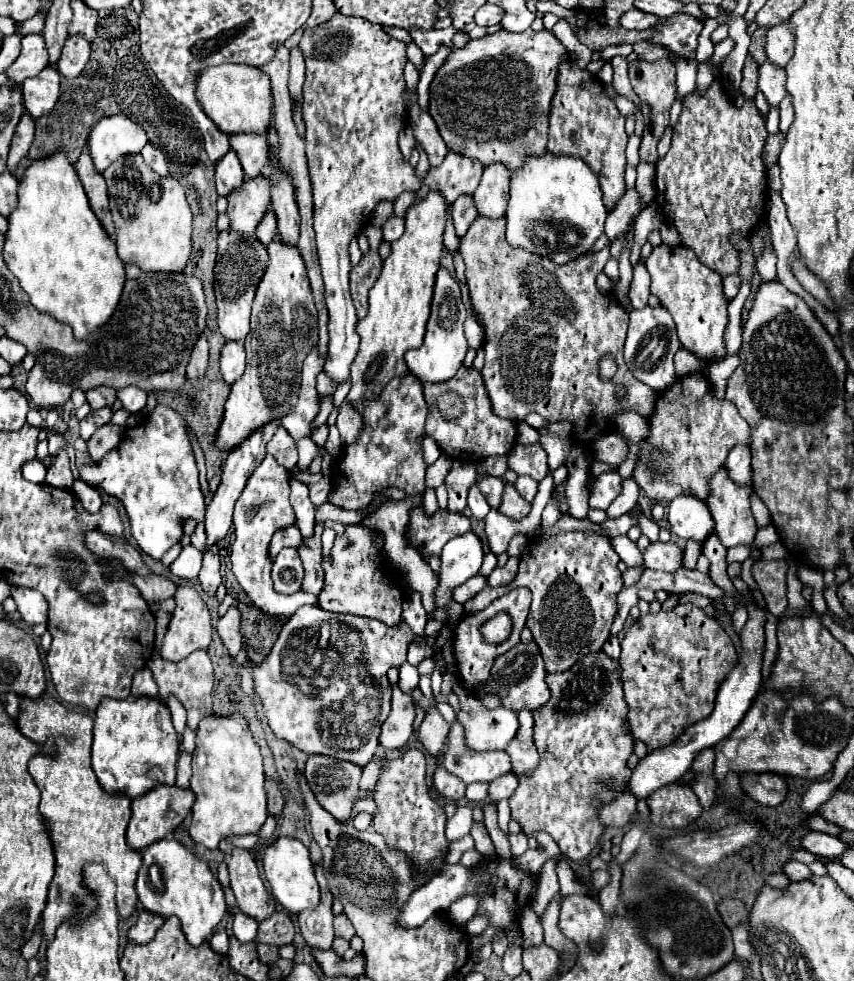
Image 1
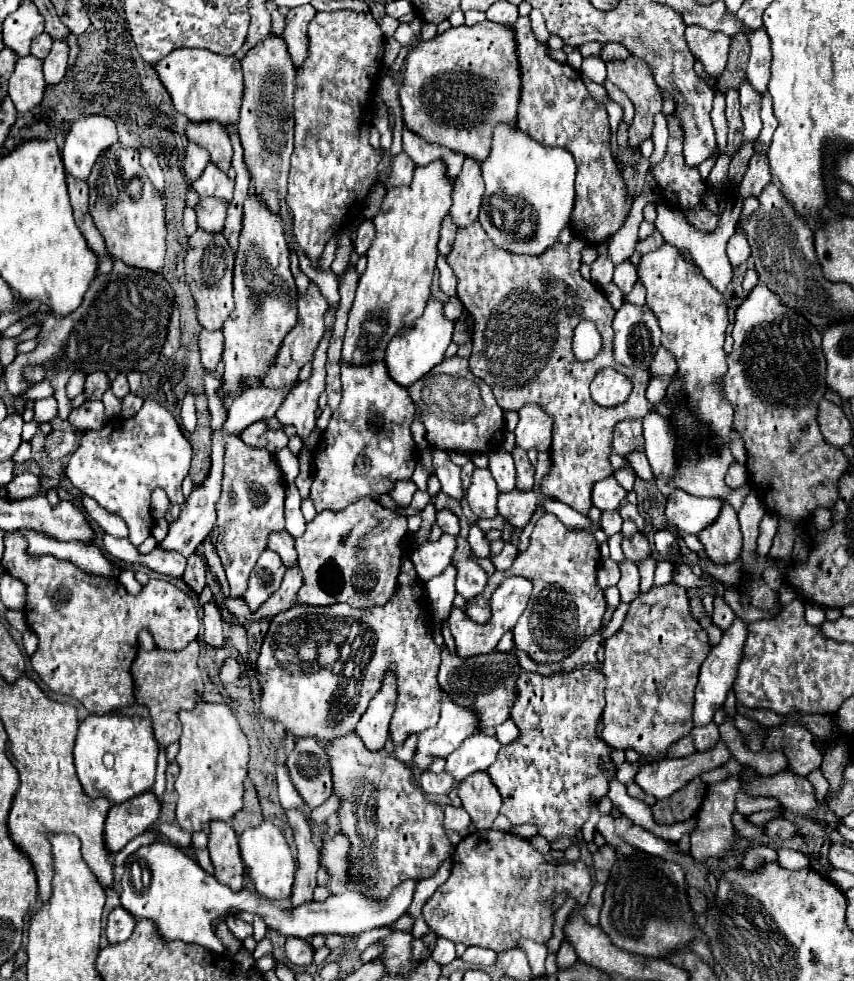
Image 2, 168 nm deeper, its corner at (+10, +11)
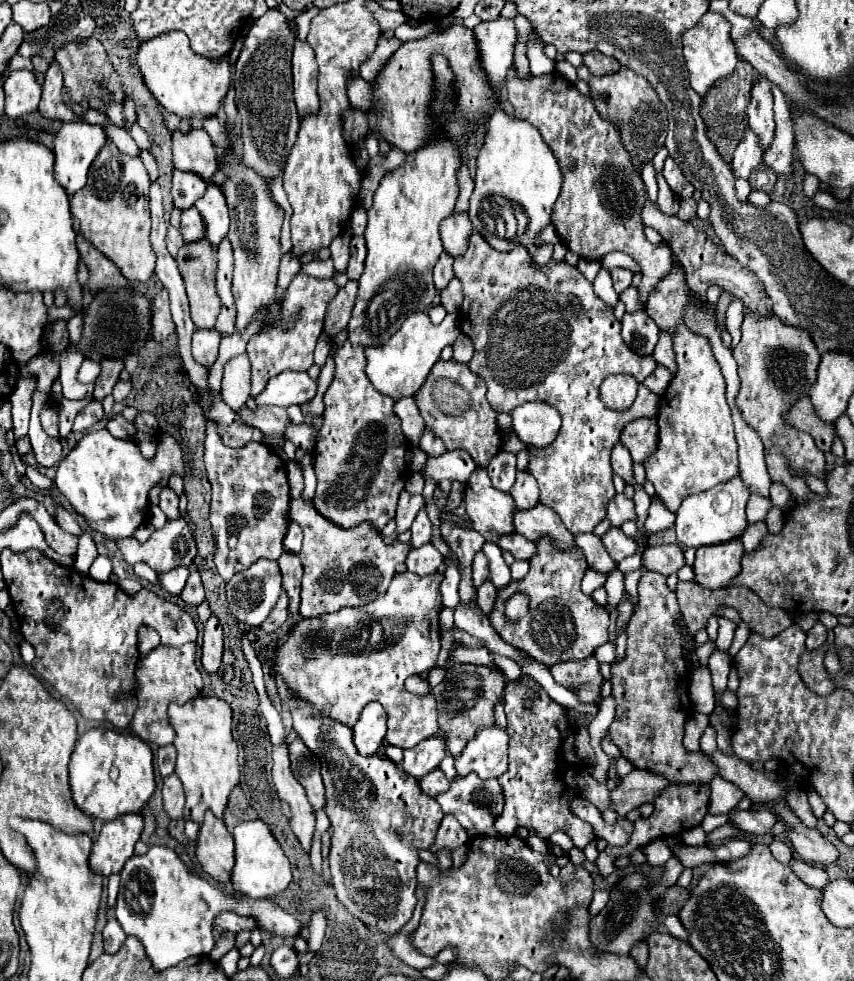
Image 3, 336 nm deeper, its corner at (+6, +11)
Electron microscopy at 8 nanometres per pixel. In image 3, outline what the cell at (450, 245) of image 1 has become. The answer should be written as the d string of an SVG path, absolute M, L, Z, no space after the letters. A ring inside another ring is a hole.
M453 278L445 288L445 292L441 292L441 304L445 306L447 312L457 312L461 302L463 302L463 288L461 288L461 282Z

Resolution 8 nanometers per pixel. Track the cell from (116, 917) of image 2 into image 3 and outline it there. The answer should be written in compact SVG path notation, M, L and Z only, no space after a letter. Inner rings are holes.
M109 920L107 926L103 928L103 946L105 946L105 952L107 954L115 954L123 940L125 940L125 932L121 932L121 926L117 924L117 920Z

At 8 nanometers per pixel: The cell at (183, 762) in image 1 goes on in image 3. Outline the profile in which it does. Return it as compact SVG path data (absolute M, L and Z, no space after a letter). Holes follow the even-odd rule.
M171 774L163 780L163 810L171 820L183 820L183 804L185 796L181 782L177 780L175 774Z

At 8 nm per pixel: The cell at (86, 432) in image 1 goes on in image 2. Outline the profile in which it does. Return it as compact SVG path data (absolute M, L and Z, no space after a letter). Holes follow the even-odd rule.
M87 400L79 408L71 410L69 414L69 424L77 430L101 430L107 422L105 412L103 412L103 402L101 400Z

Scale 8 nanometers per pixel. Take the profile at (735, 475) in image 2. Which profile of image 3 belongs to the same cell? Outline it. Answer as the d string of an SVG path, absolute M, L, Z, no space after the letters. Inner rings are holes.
M737 476L725 484L717 484L709 492L701 492L701 494L693 494L691 498L685 498L681 508L677 510L677 522L675 522L677 540L685 546L701 548L701 546L713 546L741 538L741 534L749 524L745 518L745 504L749 496L751 492L747 484Z

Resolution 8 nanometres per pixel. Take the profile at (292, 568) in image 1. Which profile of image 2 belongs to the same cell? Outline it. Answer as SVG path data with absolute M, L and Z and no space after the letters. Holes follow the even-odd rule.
M267 548L259 556L253 568L253 576L249 578L249 592L243 596L251 610L257 610L281 586L285 570L287 568L283 560L277 556L277 552Z

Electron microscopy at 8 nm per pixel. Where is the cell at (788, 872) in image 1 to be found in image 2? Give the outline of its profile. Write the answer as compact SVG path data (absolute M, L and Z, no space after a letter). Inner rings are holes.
M757 846L757 848L749 848L745 852L745 858L743 858L741 866L749 872L755 872L767 862L777 862L777 852L769 846Z

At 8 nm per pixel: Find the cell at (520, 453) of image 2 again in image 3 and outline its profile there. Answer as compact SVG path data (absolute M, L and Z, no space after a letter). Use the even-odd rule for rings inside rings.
M521 470L517 472L517 482L513 484L511 492L509 492L515 500L515 506L519 510L531 510L537 506L539 502L539 488L537 482L533 480L533 476L529 476L529 472Z

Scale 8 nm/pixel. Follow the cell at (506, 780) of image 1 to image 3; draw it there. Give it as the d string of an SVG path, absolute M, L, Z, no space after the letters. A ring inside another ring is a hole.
M479 776L455 778L451 782L451 788L435 800L441 806L443 814L463 812L483 832L495 824L505 804L501 784L495 778L481 780Z

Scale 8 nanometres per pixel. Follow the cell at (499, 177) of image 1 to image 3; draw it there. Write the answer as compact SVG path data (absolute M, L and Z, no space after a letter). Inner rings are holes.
M467 214L461 216L449 216L443 220L441 228L441 242L443 242L443 250L451 256L451 258L459 258L465 254L467 244L469 244L469 236L473 234L473 228L469 224Z

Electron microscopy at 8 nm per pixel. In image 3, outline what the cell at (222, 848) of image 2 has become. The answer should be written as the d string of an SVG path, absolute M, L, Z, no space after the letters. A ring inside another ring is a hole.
M205 812L205 820L199 828L199 836L195 840L195 856L201 864L201 868L219 884L229 884L229 872L233 868L233 836L227 830L225 822L221 818L215 818L211 812Z

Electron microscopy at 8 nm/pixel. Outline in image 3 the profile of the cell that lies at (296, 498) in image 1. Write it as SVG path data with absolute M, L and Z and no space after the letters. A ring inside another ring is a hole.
M289 524L287 536L283 540L283 550L291 552L291 554L299 554L301 552L301 526L299 524Z

